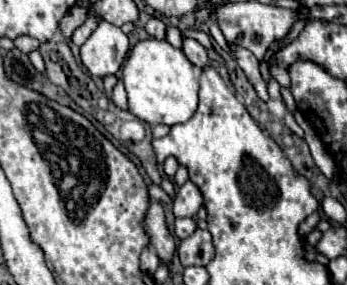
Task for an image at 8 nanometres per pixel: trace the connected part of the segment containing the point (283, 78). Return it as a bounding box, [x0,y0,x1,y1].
[271,65,290,88]

